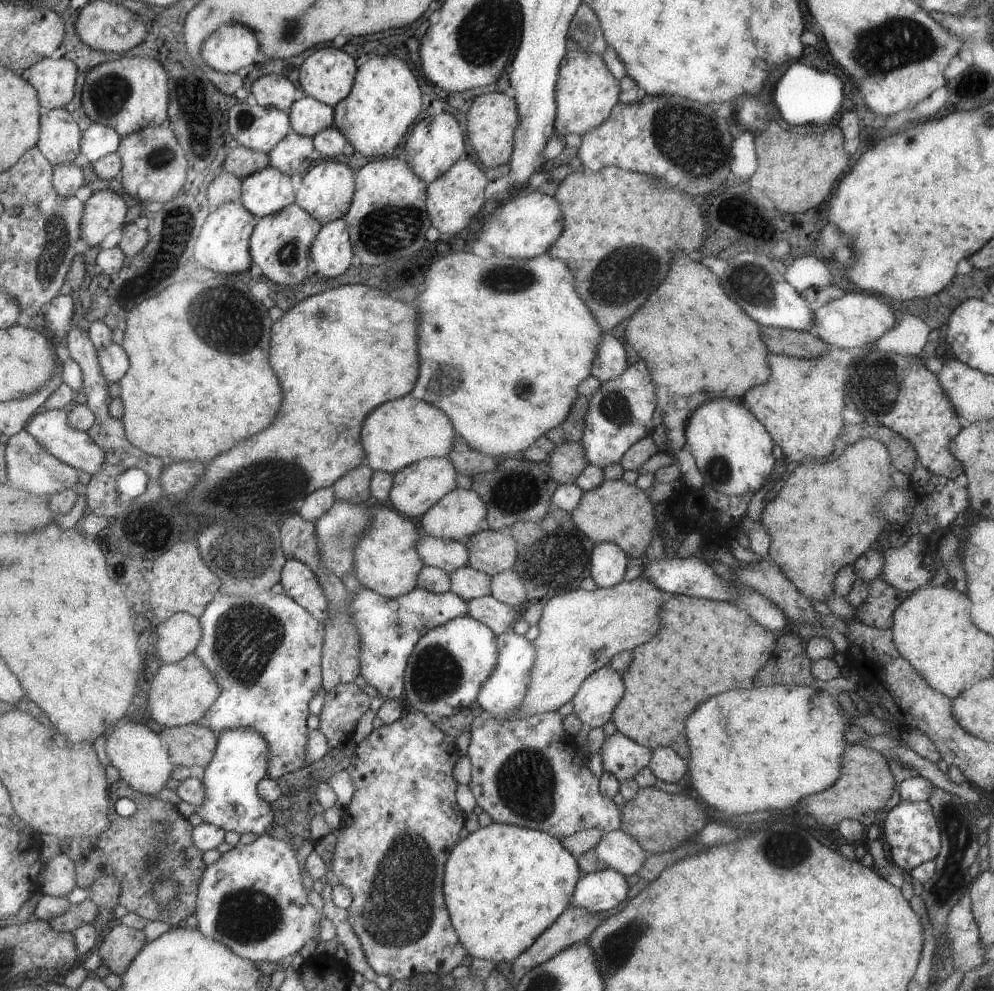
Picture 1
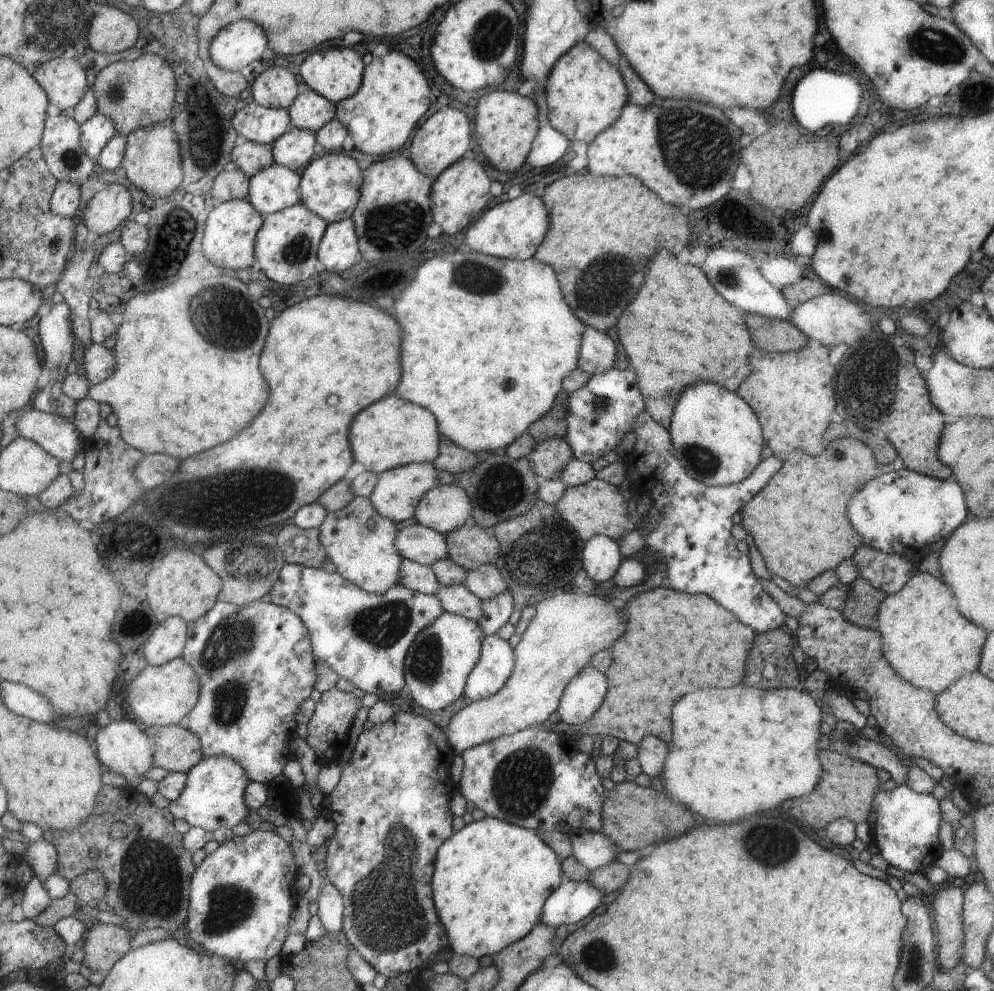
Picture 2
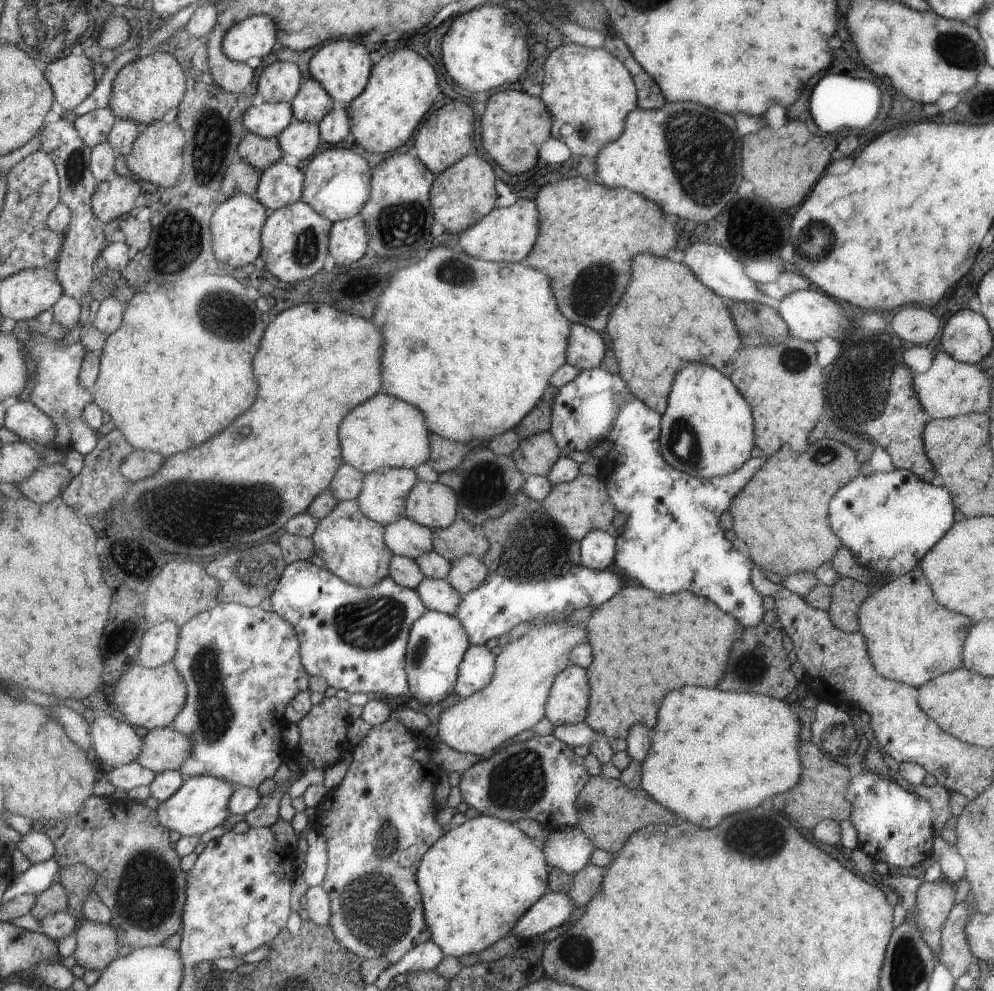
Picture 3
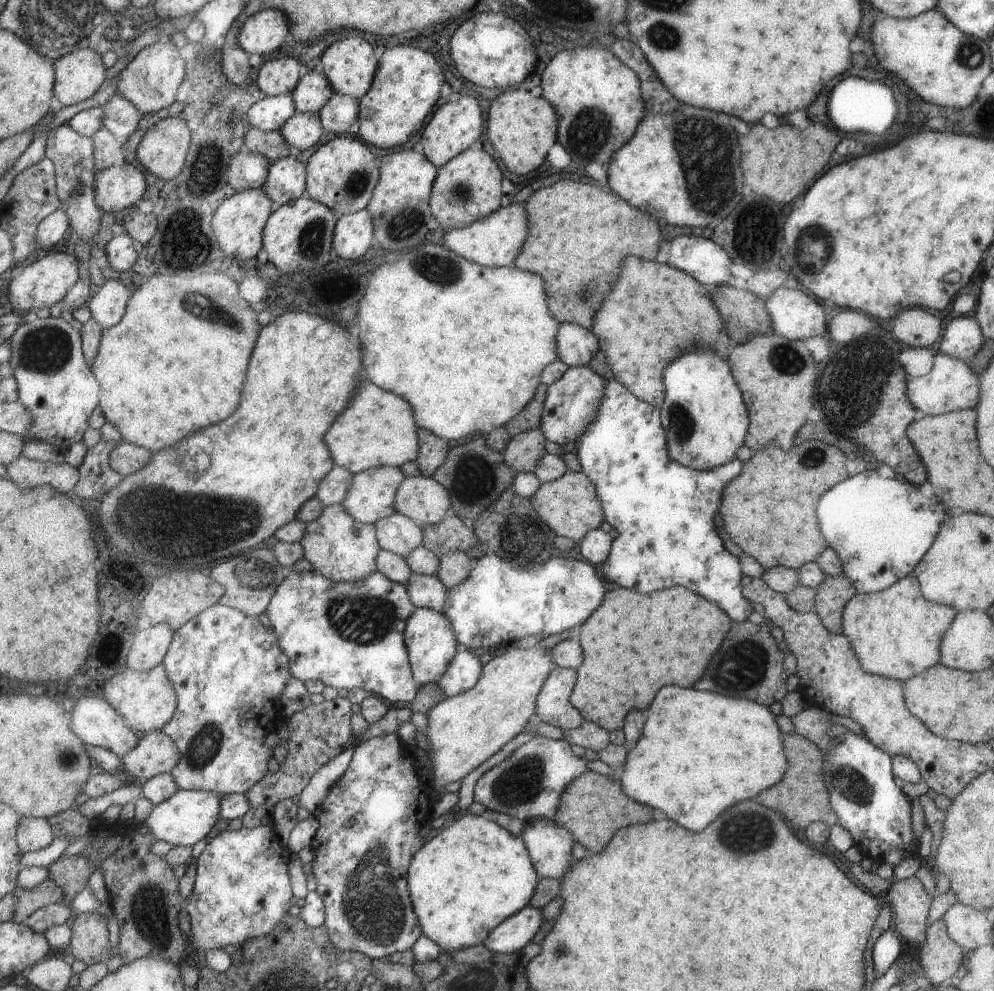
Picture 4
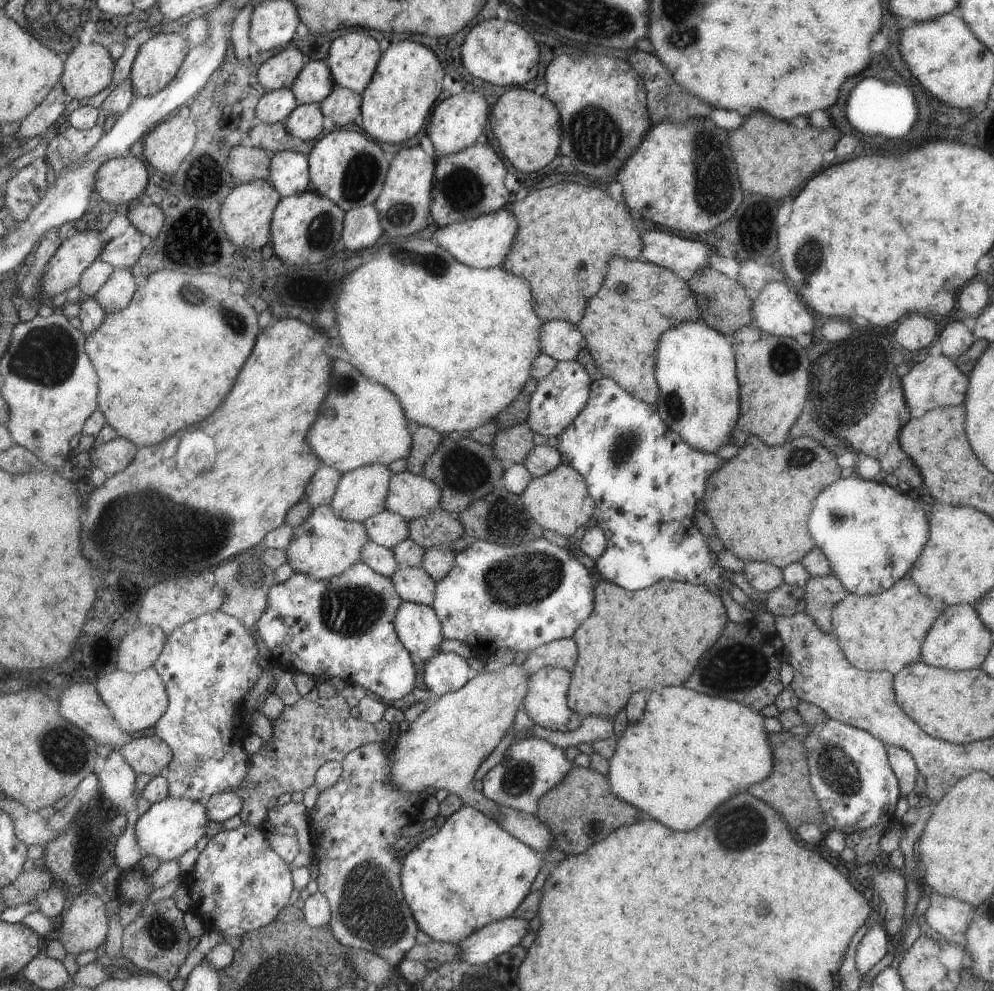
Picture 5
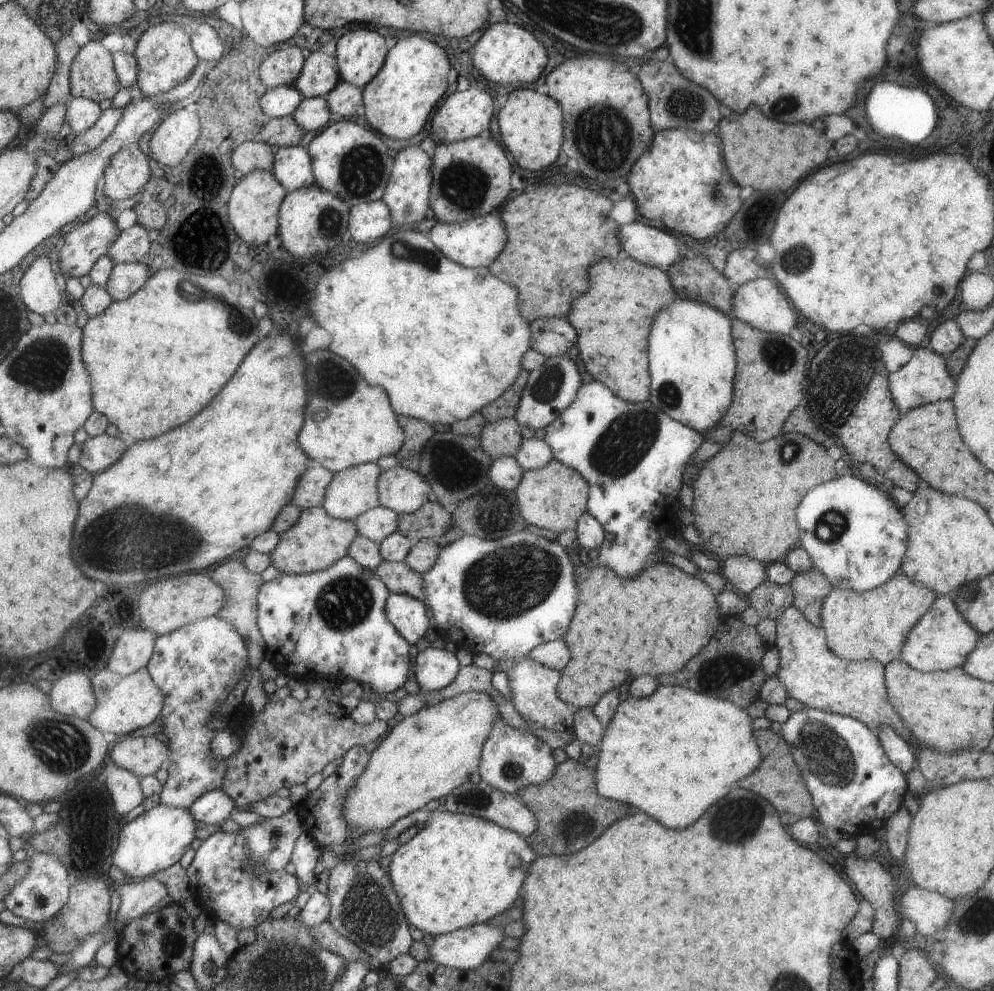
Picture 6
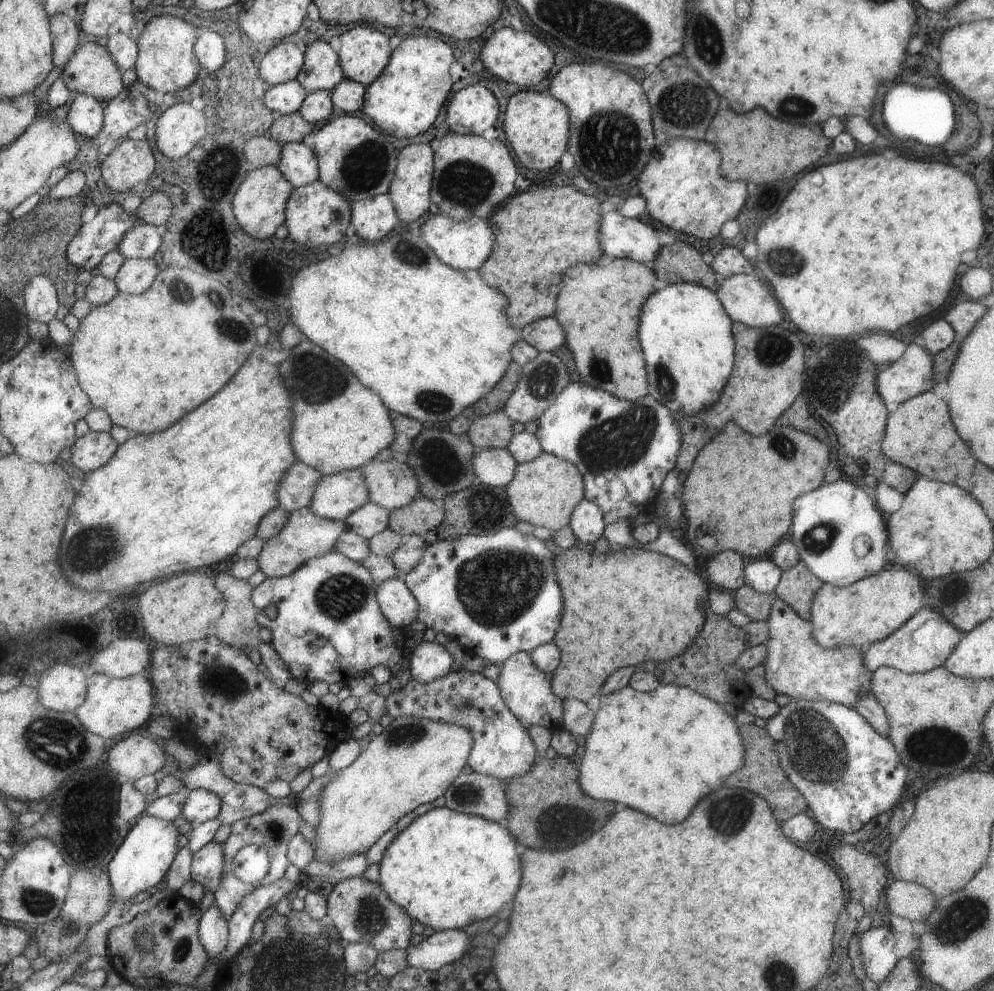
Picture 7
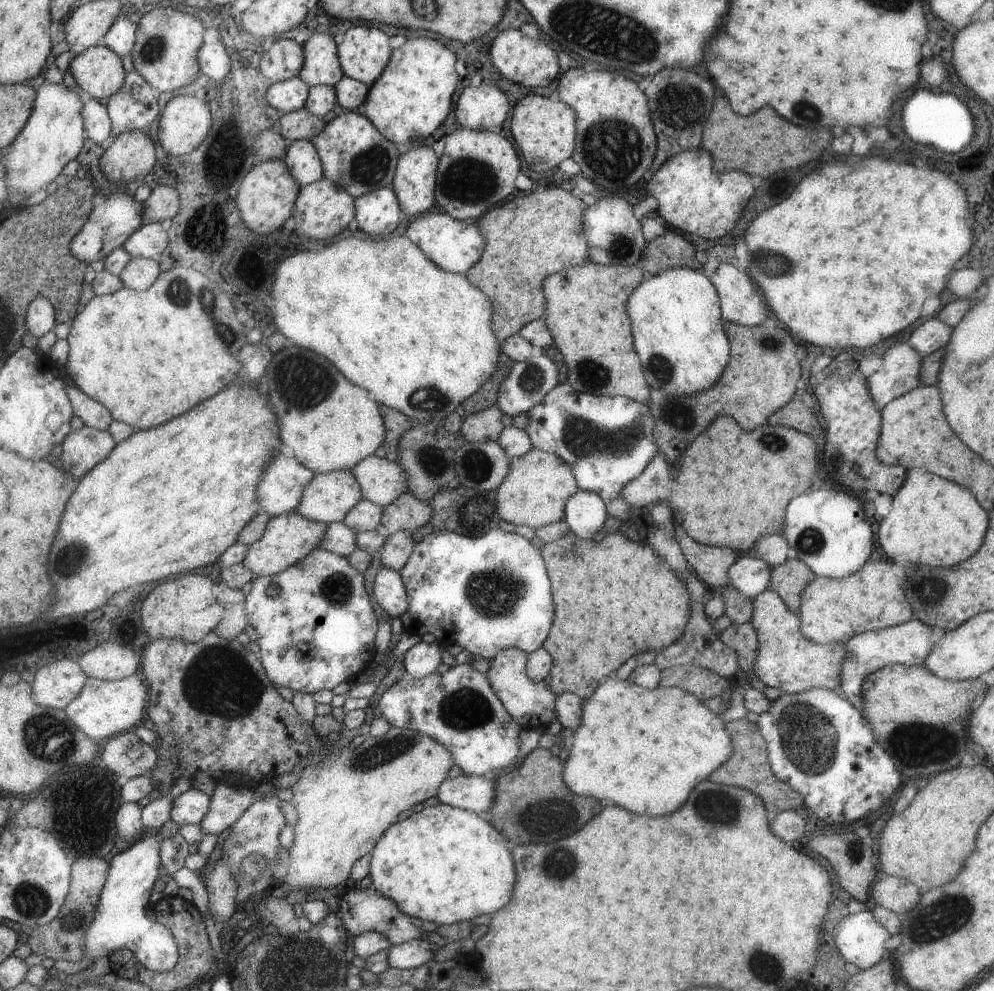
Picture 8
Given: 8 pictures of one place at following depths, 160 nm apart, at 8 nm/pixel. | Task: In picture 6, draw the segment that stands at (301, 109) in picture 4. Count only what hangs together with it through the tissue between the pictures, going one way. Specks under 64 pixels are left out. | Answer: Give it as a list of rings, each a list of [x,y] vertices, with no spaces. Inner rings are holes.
[[[317,50],[307,53],[306,64],[295,85],[303,93],[304,98],[308,99],[324,97],[340,80],[338,58]]]

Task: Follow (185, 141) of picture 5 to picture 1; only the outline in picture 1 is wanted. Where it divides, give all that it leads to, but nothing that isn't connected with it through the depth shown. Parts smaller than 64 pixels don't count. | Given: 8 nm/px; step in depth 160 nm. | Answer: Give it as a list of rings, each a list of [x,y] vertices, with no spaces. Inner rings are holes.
[[[155,126],[139,130],[122,138],[118,149],[122,159],[122,187],[126,193],[140,202],[169,202],[187,182],[189,164],[183,146],[177,142],[172,127]]]

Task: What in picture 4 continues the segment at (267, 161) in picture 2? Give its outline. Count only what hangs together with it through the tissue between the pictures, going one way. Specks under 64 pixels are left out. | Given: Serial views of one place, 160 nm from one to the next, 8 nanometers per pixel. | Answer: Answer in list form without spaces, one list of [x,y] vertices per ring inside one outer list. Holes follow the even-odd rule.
[[[252,127],[247,133],[246,141],[240,150],[241,153],[259,153],[265,155],[271,162],[278,161],[285,157],[291,157],[291,145],[277,129],[274,131],[262,131]]]

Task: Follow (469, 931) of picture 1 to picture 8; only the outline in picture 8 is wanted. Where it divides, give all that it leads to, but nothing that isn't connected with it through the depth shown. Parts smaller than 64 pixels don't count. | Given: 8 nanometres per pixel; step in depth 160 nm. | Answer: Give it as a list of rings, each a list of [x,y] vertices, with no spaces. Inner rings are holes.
[[[438,803],[412,813],[402,822],[387,829],[373,850],[371,886],[396,902],[407,916],[429,920],[436,925],[470,921],[481,914],[492,914],[511,898],[516,882],[511,853],[505,848],[501,833],[477,813]]]

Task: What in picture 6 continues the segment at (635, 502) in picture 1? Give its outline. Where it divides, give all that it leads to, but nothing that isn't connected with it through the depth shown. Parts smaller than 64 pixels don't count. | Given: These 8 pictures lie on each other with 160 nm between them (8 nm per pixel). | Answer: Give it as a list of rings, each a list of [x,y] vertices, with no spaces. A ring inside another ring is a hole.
[[[551,459],[545,466],[532,471],[522,471],[521,481],[513,490],[515,504],[521,510],[526,524],[553,532],[575,530],[579,518],[586,513],[587,481],[571,467]]]

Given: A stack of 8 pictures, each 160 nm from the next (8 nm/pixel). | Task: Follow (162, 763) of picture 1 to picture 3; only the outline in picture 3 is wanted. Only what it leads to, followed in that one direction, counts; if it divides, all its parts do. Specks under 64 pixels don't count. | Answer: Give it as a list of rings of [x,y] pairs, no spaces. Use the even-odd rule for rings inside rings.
[[[109,711],[93,714],[93,717],[93,747],[107,769],[116,769],[138,760],[146,742],[135,732],[135,726],[113,718]]]

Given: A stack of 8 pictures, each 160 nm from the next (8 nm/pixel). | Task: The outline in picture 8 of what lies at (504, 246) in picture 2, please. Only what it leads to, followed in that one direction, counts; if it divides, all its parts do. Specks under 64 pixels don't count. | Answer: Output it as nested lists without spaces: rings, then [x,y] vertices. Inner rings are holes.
[[[427,213],[419,216],[409,224],[404,235],[419,246],[422,253],[439,268],[464,275],[478,262],[481,250],[485,246],[483,234],[477,230],[473,222],[459,221],[451,218],[451,215],[447,216],[447,213]]]

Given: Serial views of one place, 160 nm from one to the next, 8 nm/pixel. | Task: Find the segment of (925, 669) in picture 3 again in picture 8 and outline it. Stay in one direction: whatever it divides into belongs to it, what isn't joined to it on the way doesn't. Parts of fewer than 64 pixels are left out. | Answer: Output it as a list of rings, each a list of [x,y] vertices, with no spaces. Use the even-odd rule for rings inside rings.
[[[871,559],[847,577],[817,577],[800,594],[800,631],[804,637],[820,645],[844,643],[856,634],[907,622],[912,610],[905,593],[905,570],[893,566],[891,560]]]

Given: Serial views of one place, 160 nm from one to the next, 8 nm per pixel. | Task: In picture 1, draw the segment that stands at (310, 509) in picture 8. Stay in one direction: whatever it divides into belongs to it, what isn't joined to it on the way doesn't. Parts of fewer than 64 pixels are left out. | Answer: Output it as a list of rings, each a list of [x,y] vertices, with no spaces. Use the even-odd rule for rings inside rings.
[[[432,457],[420,459],[403,469],[397,470],[393,476],[393,486],[389,492],[387,504],[395,512],[403,514],[405,517],[417,518],[427,513],[435,502],[456,488],[454,466],[445,457]]]

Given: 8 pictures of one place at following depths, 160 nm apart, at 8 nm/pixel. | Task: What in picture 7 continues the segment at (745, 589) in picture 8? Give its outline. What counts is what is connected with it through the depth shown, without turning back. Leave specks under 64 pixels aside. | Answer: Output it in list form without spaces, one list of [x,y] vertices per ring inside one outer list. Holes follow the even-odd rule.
[[[768,557],[749,559],[744,569],[747,584],[760,593],[771,593],[779,582],[780,568]]]

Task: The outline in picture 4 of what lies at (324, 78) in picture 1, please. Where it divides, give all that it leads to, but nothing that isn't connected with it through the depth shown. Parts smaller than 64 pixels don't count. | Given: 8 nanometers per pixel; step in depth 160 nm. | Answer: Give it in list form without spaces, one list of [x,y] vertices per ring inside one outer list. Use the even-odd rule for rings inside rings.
[[[355,36],[335,41],[326,49],[319,62],[323,63],[335,92],[360,99],[371,90],[380,65],[380,59],[375,56],[375,47],[361,36]]]

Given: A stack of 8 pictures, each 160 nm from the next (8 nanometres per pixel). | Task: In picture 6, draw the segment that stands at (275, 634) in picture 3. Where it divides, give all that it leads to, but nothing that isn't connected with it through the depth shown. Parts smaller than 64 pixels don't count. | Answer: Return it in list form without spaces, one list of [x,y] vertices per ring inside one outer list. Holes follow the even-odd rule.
[[[217,614],[192,622],[171,634],[158,637],[154,656],[146,667],[153,682],[159,686],[161,692],[165,692],[166,697],[162,717],[163,733],[167,736],[170,747],[170,758],[167,764],[170,775],[160,794],[161,804],[189,809],[204,794],[221,789],[226,782],[230,762],[228,759],[218,759],[212,755],[211,741],[217,733],[213,732],[207,724],[213,713],[220,709],[219,706],[225,704],[229,692],[239,684],[244,671],[249,668],[249,652],[239,629]]]

